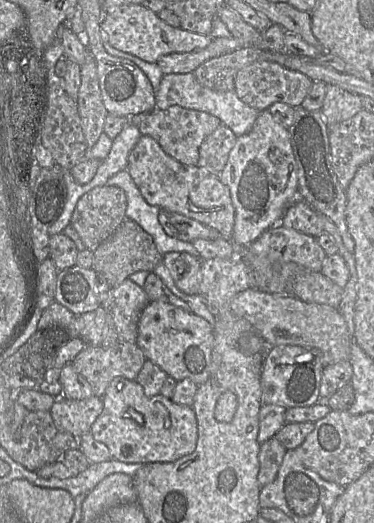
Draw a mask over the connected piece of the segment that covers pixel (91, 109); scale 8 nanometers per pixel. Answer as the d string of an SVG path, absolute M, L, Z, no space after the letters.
M88 47L86 60L81 65L81 85L78 93L78 112L88 148L93 147L104 132L108 112L103 104L97 66Z

